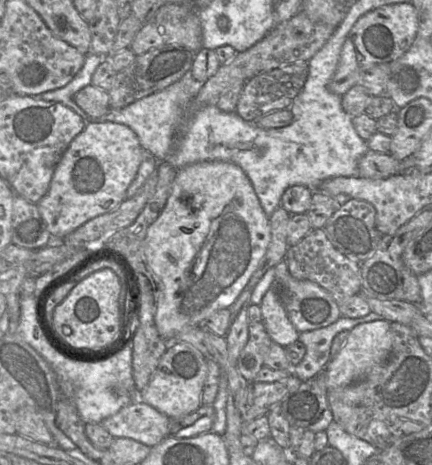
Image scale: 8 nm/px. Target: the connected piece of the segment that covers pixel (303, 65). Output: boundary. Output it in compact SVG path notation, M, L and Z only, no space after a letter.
M295 62L260 73L249 79L239 97L236 113L247 122L254 122L270 112L289 109L294 98L302 90L309 73L308 62Z

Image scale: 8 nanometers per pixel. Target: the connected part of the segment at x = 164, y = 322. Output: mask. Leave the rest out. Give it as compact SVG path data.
M203 161L178 169L167 202L140 246L142 261L154 278L155 325L161 338L174 341L185 327L199 326L216 310L232 305L258 268L270 240L269 216L240 166L232 162Z

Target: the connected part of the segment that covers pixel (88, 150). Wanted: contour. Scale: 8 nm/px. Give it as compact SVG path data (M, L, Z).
M87 121L84 130L72 140L69 147L61 157L58 165L56 166L47 194L37 203L39 213L53 239L55 241L62 241L69 234L83 226L91 219L114 211L126 199L126 191L134 180L141 164L142 152L143 148L140 145L137 135L128 126L120 123L114 123L112 121Z

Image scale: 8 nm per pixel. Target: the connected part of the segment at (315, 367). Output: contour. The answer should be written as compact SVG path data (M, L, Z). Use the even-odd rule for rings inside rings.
M340 317L336 322L315 330L299 332L298 340L306 348L300 363L289 369L302 382L324 370L331 360L330 349L334 337L342 331L350 331L362 323L360 318Z

